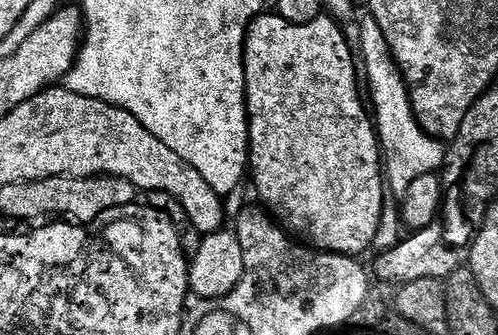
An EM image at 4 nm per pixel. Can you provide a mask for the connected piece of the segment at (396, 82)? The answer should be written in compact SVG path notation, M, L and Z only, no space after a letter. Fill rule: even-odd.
M376 18L374 19L369 19L366 23L365 21L362 22L359 27L361 49L365 57L363 73L364 76L366 73L369 77L368 96L370 93L373 97L371 107L375 112L377 138L381 141L383 152L383 175L387 180L388 190L392 194L394 191L398 197L404 197L416 178L423 177L424 174L440 172L444 168L447 147L442 140L425 134L425 130L421 128L421 120L413 112L409 86L406 85L405 76L402 75L400 67L397 66L389 37L385 33L384 26ZM375 110L377 110L377 115Z

